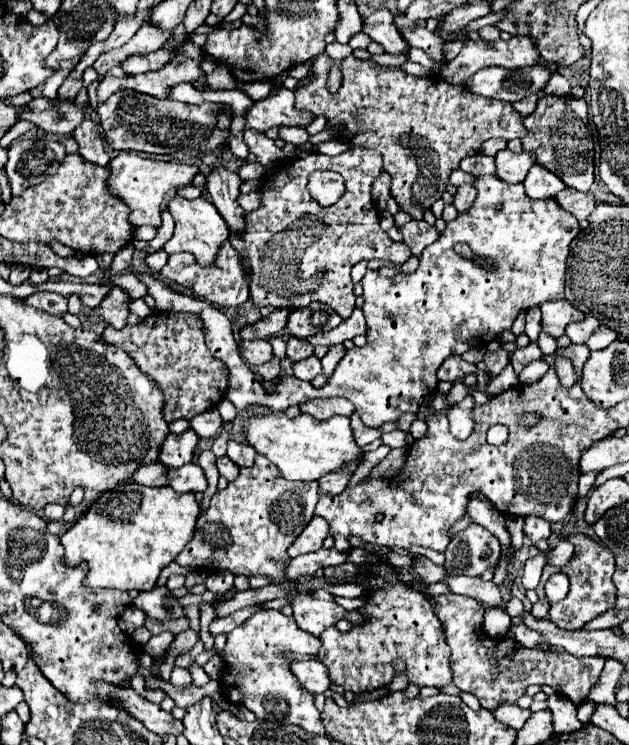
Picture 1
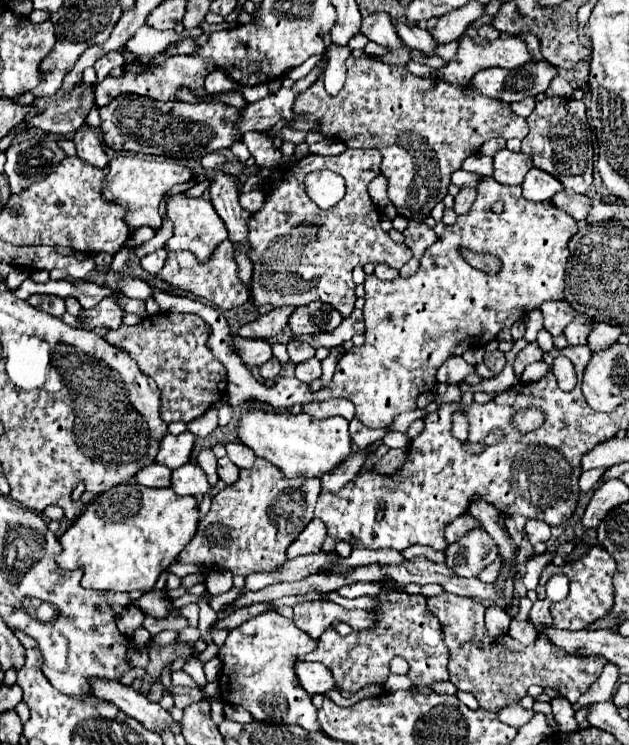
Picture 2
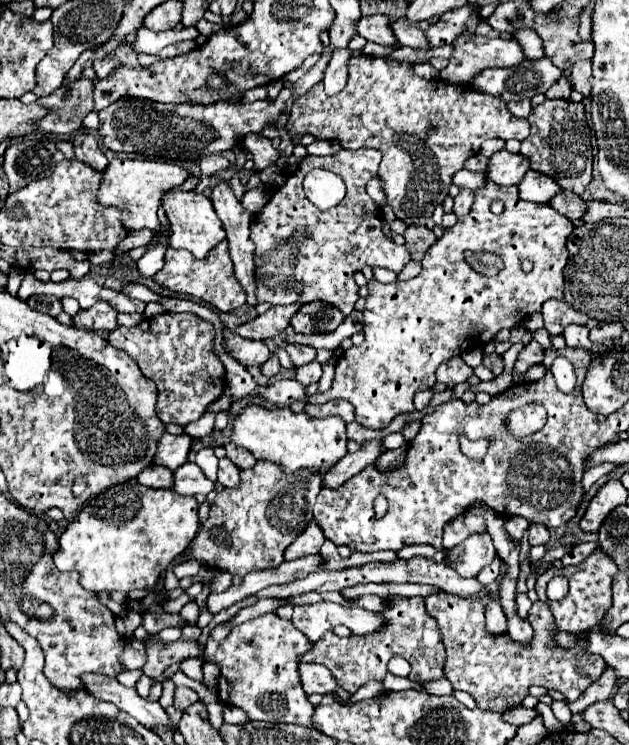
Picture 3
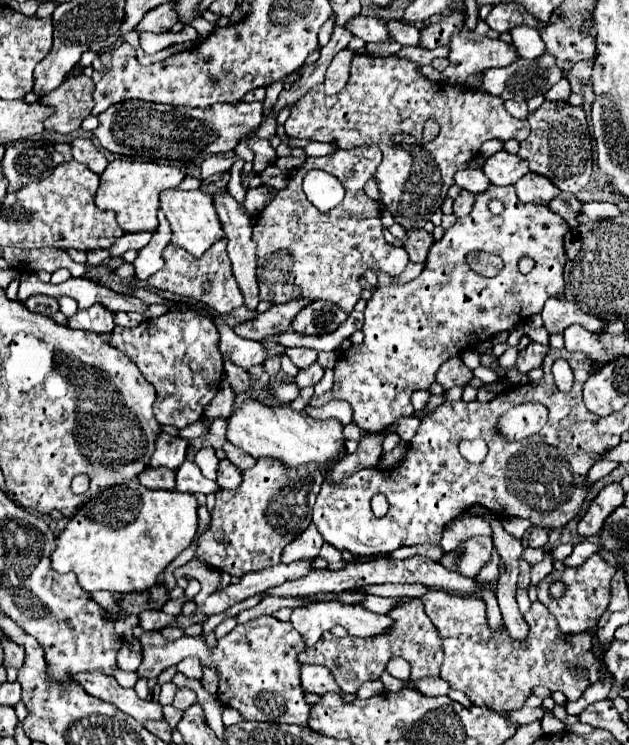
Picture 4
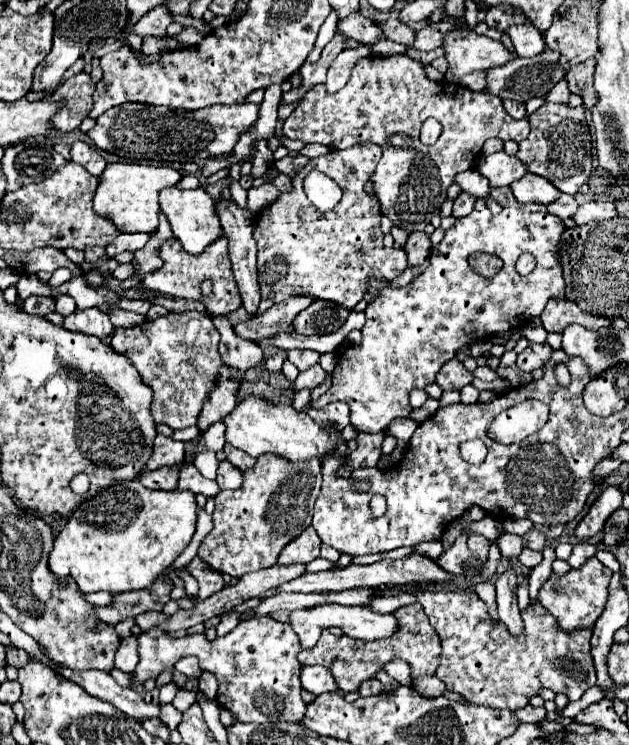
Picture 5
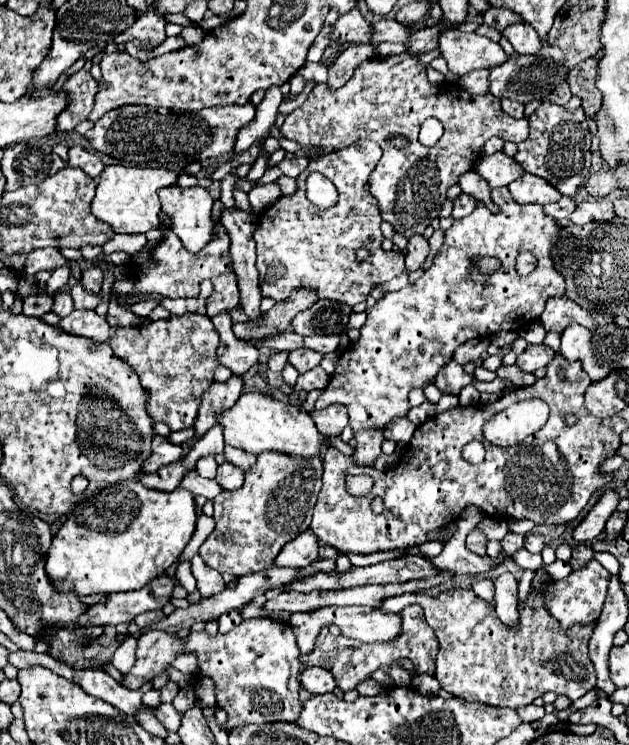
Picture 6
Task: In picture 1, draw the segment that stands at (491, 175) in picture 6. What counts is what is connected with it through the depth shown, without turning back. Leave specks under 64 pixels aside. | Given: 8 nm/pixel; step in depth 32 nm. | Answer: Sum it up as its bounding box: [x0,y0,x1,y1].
[496,150,536,184]

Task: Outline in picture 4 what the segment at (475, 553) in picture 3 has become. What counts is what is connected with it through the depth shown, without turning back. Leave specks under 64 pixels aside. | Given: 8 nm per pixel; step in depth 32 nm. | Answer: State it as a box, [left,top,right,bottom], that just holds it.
[456,536,492,578]

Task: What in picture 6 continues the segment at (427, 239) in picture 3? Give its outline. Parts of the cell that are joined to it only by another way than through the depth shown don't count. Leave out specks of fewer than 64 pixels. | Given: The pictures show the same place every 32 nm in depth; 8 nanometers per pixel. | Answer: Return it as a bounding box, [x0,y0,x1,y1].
[406,234,430,272]

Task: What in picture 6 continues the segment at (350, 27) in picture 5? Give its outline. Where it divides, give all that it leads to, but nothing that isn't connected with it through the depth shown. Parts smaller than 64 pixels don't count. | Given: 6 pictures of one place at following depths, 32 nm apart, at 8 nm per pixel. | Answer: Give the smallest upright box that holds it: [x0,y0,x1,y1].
[332,8,374,42]

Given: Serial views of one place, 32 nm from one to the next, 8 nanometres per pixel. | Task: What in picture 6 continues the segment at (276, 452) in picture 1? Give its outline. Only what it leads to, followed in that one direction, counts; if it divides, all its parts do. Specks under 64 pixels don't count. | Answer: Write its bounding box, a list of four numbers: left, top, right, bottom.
[218,394,330,458]

